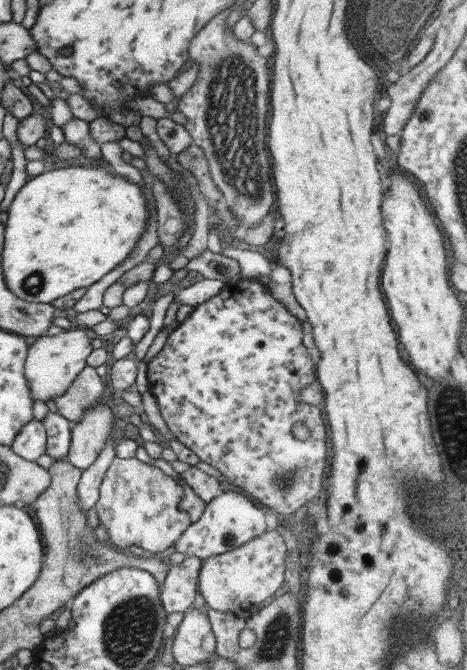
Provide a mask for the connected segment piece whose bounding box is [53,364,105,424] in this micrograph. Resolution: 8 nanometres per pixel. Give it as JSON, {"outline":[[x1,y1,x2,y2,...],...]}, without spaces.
{"outline":[[85,365,83,370,77,374,75,380,69,384,69,388,53,398,57,412,69,422,79,422,85,410,101,402,105,394,105,386,101,377,97,376,95,369]]}

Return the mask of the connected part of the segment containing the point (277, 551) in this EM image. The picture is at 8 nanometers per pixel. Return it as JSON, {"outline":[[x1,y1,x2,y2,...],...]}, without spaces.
{"outline":[[274,530,265,531,229,552,203,559,198,569,197,590,208,610,240,616,255,610,257,604,263,604,283,586,286,553,283,538]]}

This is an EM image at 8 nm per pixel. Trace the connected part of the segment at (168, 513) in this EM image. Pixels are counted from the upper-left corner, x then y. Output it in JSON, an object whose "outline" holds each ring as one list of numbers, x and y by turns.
{"outline":[[115,456,103,474,93,508,97,523,106,532,106,541,117,552,128,553,128,547,136,546,153,555,165,556,190,524,187,512,179,509,181,498,183,488,159,468,135,457]]}

